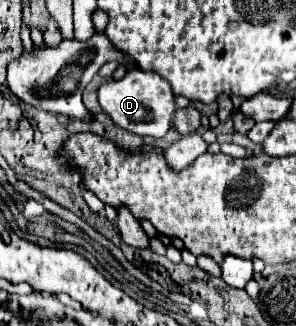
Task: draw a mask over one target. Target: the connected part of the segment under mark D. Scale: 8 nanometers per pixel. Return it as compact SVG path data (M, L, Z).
M136 68L128 70L128 74L122 80L106 80L98 90L98 102L114 124L138 136L152 138L162 138L172 128L172 118L176 112L170 82L158 76L156 72L144 72Z

